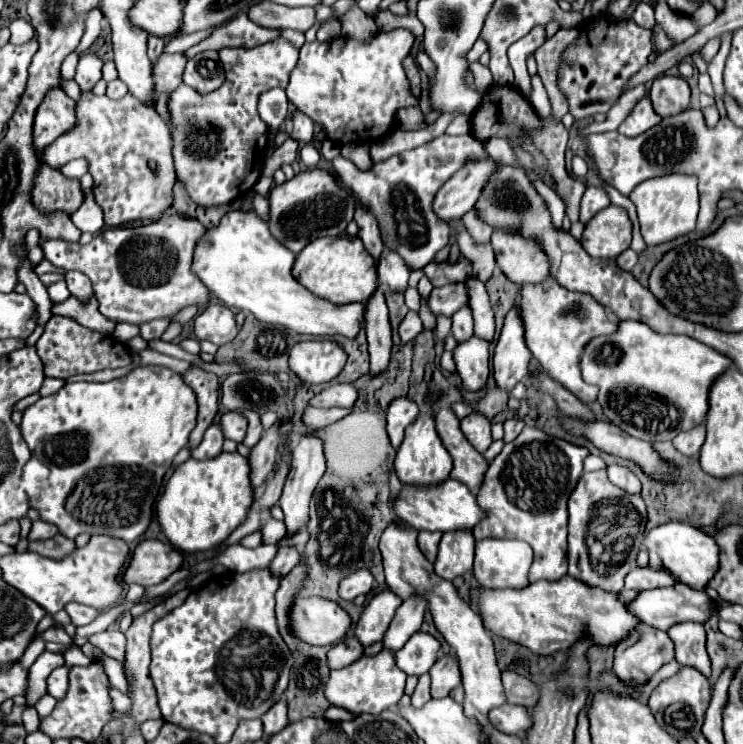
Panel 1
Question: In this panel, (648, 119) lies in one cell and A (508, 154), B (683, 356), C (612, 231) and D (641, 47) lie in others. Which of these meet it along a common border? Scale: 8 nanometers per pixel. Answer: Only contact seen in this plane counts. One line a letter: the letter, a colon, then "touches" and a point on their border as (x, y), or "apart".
A: apart
B: apart
C: apart
D: apart

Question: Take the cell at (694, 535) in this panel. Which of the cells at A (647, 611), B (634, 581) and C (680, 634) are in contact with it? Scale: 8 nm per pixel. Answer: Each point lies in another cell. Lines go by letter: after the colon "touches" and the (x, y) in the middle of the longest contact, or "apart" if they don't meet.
A: touches (689, 585)
B: touches (663, 570)
C: apart

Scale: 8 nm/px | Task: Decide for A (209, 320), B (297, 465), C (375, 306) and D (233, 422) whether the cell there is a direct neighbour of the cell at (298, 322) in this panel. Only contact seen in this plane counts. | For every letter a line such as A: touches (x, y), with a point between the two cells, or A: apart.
A: touches (226, 305)
B: apart
C: touches (364, 315)
D: apart

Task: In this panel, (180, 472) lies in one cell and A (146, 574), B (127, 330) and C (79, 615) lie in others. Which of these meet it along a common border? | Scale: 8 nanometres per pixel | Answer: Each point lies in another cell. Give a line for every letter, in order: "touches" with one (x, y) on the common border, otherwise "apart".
A: touches (176, 548)
B: apart
C: apart

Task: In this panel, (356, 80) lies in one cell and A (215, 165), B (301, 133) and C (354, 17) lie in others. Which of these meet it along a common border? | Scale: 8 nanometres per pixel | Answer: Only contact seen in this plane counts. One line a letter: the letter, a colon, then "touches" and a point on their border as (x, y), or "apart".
A: touches (292, 70)
B: touches (304, 113)
C: touches (358, 40)

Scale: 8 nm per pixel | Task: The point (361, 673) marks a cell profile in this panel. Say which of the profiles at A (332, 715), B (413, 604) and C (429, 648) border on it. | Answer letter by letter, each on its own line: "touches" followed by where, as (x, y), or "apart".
A: touches (343, 709)
B: touches (389, 650)
C: touches (399, 667)

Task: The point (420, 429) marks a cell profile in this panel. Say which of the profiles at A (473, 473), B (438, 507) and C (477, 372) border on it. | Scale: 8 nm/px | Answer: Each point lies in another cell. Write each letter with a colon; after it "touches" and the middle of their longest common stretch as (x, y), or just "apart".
A: touches (441, 441)
B: touches (426, 487)
C: apart

